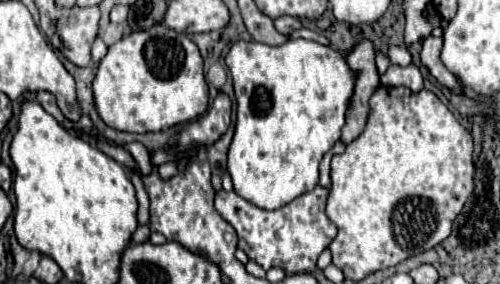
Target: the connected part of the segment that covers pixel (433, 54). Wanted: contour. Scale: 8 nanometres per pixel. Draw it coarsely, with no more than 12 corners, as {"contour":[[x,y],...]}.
{"contour":[[424,39],[420,63],[456,95],[464,95],[460,79],[440,61],[442,39]]}

